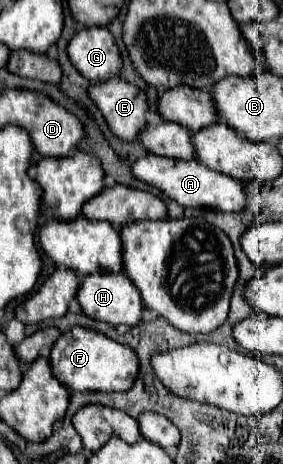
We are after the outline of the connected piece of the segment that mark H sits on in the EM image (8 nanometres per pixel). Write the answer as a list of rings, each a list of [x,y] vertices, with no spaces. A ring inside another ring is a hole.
[[[116,273],[116,275],[88,275],[82,279],[76,299],[80,303],[80,309],[86,317],[96,319],[96,321],[104,321],[110,323],[114,327],[118,325],[136,325],[142,319],[144,307],[140,303],[140,293],[136,291],[134,283],[124,275],[124,273]]]

